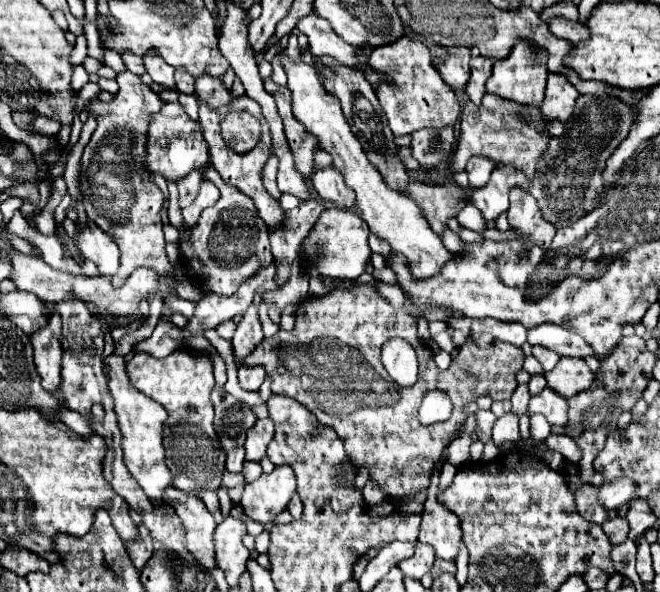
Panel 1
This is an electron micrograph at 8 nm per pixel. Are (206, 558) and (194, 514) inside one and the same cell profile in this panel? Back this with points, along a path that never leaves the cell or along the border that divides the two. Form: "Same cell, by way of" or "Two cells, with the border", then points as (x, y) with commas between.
Same cell, by way of (205, 535)

